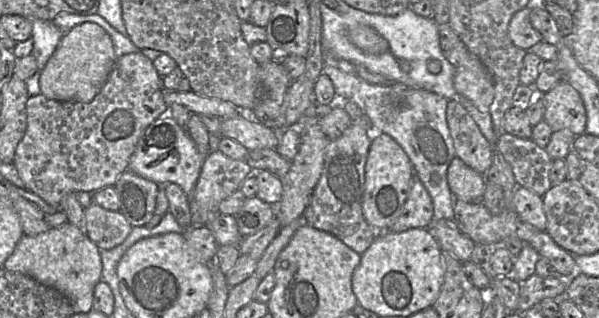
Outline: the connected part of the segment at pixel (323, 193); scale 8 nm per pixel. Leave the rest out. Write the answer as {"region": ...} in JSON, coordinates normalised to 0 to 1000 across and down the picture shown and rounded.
{"region":[[[606,365],[591,377],[566,434],[551,440],[543,469],[534,563],[506,673],[513,708],[556,736],[601,802],[631,736],[611,695],[604,660],[609,516],[623,415],[616,377]]]}

